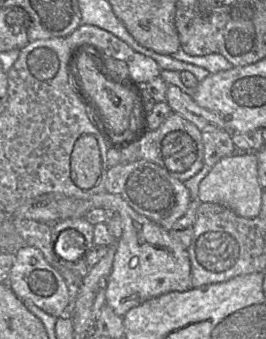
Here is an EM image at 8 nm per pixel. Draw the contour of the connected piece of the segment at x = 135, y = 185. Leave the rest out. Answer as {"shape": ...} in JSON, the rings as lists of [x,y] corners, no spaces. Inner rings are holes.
{"shape":[[[146,160],[119,163],[110,167],[107,171],[105,189],[108,193],[121,196],[133,210],[166,230],[170,230],[184,215],[191,202],[189,190],[182,181],[170,176],[159,165]]]}

